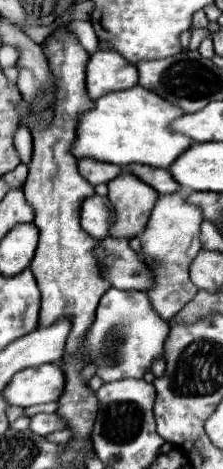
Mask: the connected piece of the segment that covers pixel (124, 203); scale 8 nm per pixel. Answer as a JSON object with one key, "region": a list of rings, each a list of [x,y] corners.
{"region":[[[121,173],[109,185],[109,201],[113,203],[115,221],[111,225],[109,235],[119,239],[133,239],[143,233],[149,221],[149,213],[159,197],[155,189],[143,185],[143,181],[135,181],[135,177]]]}

